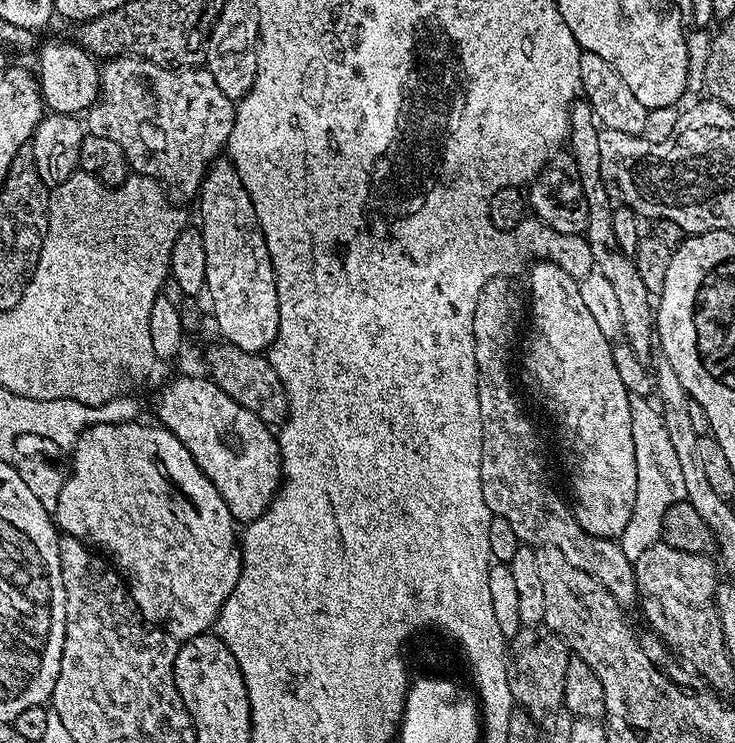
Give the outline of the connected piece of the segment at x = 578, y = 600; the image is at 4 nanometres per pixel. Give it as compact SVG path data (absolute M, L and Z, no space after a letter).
M541 543L536 548L538 558L538 575L542 582L542 591L546 598L546 614L544 615L543 627L551 632L557 632L568 643L569 649L575 655L582 658L602 682L604 690L604 712L608 713L614 708L616 712L612 716L624 716L624 708L647 704L652 697L652 670L656 664L648 659L646 653L636 645L628 630L628 620L624 617L625 609L613 598L601 584L590 574L578 570L574 562L562 554L562 550L553 544Z

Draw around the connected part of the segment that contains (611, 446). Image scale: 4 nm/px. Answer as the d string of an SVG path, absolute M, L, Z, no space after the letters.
M536 262L531 265L532 273L529 274L528 280L532 283L532 292L530 288L530 324L532 320L532 341L528 344L528 368L532 371L532 376L536 379L536 384L552 399L552 404L556 407L556 416L561 420L564 426L564 436L568 440L567 447L570 452L578 452L578 458L582 462L584 456L584 464L582 468L578 468L578 476L570 476L570 486L572 486L571 499L574 501L574 511L576 513L576 521L583 526L585 532L589 532L591 536L598 538L606 538L607 540L616 540L626 528L626 524L630 520L630 514L633 513L636 491L638 490L638 469L635 466L634 454L634 437L631 433L631 406L630 393L626 386L622 384L621 375L614 366L614 354L612 353L613 341L602 331L598 330L598 324L594 322L593 315L586 310L586 305L579 297L579 286L577 277L566 274L566 270L562 270L556 264L547 262Z

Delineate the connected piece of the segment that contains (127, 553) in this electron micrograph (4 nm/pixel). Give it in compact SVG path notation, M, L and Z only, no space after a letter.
M140 423L89 424L77 436L76 443L71 445L70 448L70 452L72 452L72 473L69 471L64 477L62 494L58 494L58 506L54 513L54 520L61 533L77 536L80 540L107 553L118 565L119 571L131 581L132 600L135 602L136 607L140 609L140 613L145 620L153 625L162 626L164 631L169 632L176 641L183 642L189 640L191 636L205 635L215 625L226 598L230 598L230 594L238 582L241 553L241 549L238 547L238 524L237 521L233 520L222 494L218 494L214 482L210 482L210 478L206 478L206 474L198 466L198 462L194 462L190 450L186 448L184 443L171 430L161 426L159 423Z

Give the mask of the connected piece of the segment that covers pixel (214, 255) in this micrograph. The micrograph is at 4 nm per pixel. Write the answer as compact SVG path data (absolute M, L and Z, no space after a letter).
M217 158L208 165L200 181L199 200L204 213L198 227L206 242L204 286L206 296L212 299L216 324L228 332L227 341L236 348L263 353L272 347L280 329L278 286L254 202L231 159Z

